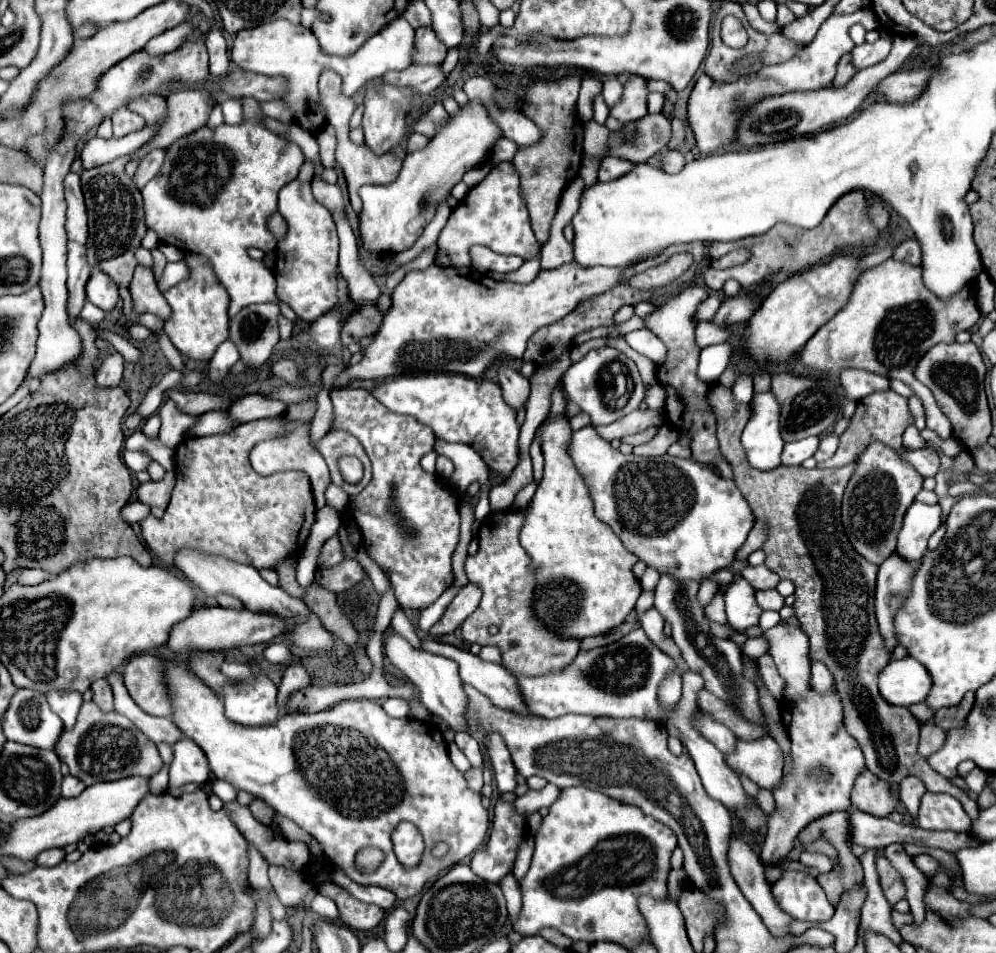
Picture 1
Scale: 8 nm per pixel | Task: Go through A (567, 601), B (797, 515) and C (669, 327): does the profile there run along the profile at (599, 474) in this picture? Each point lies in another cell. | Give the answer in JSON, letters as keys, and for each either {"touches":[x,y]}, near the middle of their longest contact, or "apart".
{"A":{"touches":[593,502]},"B":{"touches":[744,499]},"C":{"touches":[701,462]}}

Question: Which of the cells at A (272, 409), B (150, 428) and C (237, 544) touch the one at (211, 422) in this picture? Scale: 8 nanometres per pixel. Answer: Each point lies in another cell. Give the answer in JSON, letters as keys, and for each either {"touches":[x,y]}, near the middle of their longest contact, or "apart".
{"A":{"touches":[228,416]},"B":"apart","C":{"touches":[213,434]}}

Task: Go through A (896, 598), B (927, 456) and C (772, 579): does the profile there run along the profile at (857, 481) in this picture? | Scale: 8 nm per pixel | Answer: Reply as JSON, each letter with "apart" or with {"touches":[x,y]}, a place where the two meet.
{"A":{"touches":[887,557]},"B":{"touches":[912,465]},"C":"apart"}

